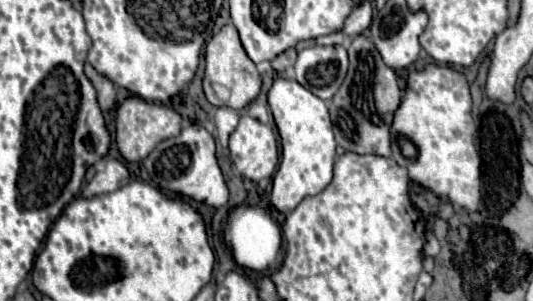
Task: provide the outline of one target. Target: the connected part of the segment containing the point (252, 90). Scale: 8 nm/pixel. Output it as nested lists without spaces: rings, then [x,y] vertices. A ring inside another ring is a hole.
[[[227,23],[225,27],[221,27],[219,33],[215,33],[211,37],[211,41],[205,47],[205,77],[203,77],[203,91],[209,103],[213,105],[227,105],[233,109],[243,109],[247,103],[251,103],[259,91],[261,91],[261,75],[255,69],[255,63],[249,61],[241,41],[239,41],[239,33],[235,29],[235,25]],[[217,87],[225,87],[229,89],[229,97],[221,99],[217,93]]]

